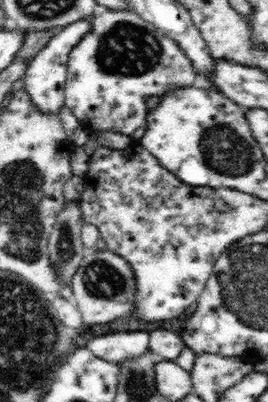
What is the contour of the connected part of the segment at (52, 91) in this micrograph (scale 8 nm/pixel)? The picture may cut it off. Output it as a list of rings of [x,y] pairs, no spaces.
[[[94,16],[57,29],[54,36],[48,41],[48,44],[45,44],[29,62],[26,72],[23,74],[23,81],[24,89],[29,94],[27,103],[33,110],[39,111],[44,115],[58,115],[60,108],[65,106],[64,87],[69,52],[80,38],[88,32],[88,29],[92,28],[92,20],[94,20]]]

